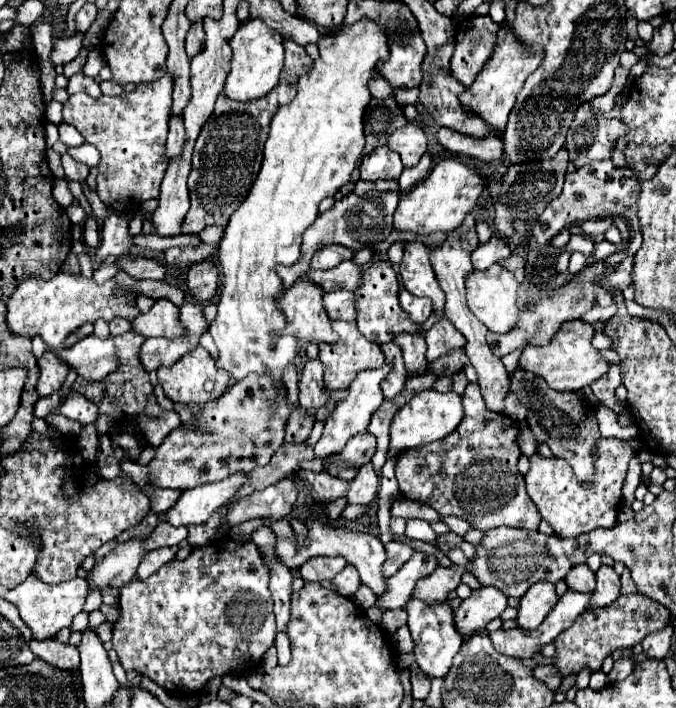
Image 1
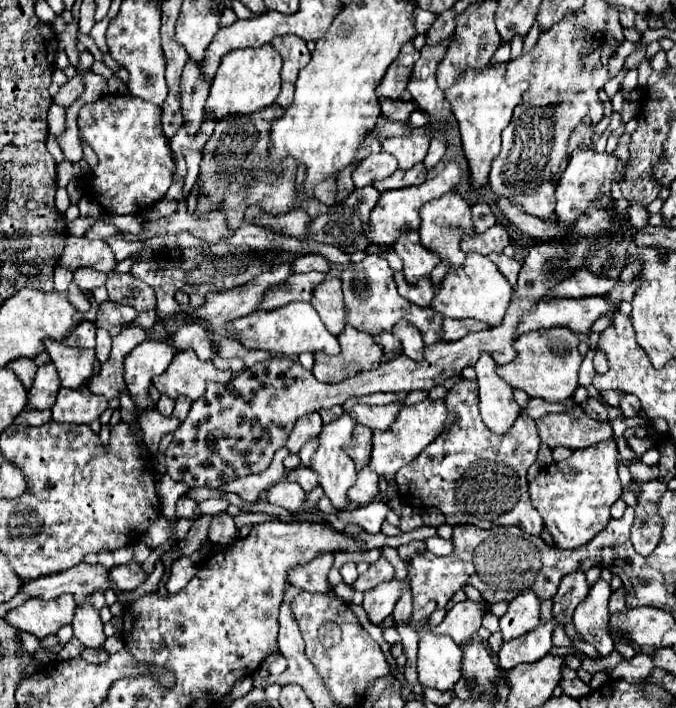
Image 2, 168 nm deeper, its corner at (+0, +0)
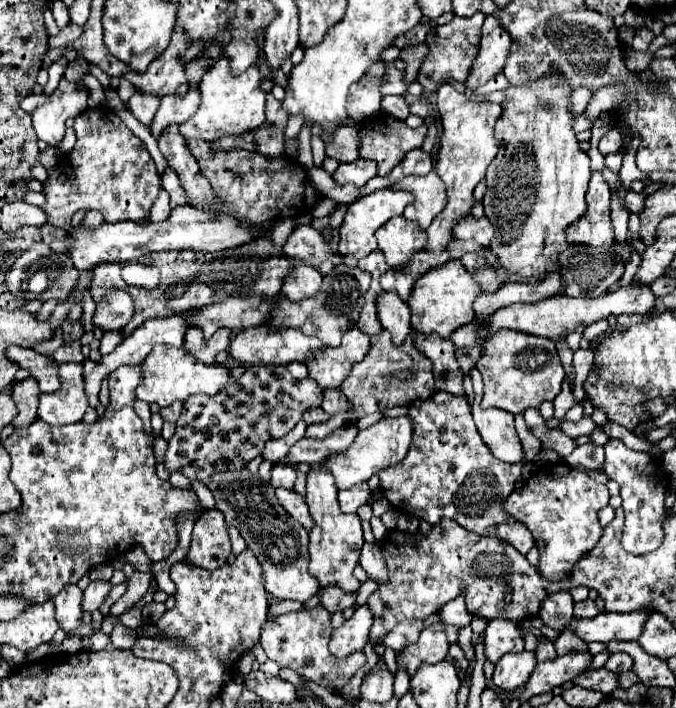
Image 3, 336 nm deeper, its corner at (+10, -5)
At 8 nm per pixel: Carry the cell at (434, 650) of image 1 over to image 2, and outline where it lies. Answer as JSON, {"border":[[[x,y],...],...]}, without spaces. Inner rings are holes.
{"border":[[[426,623],[418,629],[418,681],[422,687],[434,687],[440,691],[454,689],[460,675],[462,649],[448,635],[434,633]]]}

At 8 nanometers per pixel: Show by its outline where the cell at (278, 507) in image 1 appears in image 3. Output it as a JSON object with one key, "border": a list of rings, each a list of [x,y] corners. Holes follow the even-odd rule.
{"border":[[[278,488],[276,490],[276,496],[278,500],[282,502],[282,506],[286,508],[286,512],[298,520],[304,528],[312,528],[312,520],[310,520],[310,512],[308,512],[308,506],[306,506],[306,500],[304,496],[296,494],[294,490],[284,490],[284,488]]]}

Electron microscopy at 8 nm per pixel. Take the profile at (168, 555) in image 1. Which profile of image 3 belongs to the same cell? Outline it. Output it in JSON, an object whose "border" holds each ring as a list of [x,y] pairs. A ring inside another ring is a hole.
{"border":[[[90,582],[88,588],[84,590],[84,600],[82,600],[82,612],[94,612],[100,608],[104,598],[108,596],[112,584],[110,582]]]}

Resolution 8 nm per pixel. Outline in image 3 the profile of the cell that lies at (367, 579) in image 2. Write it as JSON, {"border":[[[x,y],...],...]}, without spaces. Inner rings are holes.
{"border":[[[324,588],[320,590],[320,606],[324,606],[328,612],[342,612],[346,608],[350,608],[356,600],[354,596],[346,596],[346,592],[342,592],[340,588]]]}

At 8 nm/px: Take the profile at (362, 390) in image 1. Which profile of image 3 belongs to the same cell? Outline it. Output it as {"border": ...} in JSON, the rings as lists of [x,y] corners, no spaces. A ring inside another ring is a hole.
{"border":[[[310,470],[306,484],[306,502],[310,508],[310,516],[314,520],[314,528],[310,530],[310,564],[308,572],[320,582],[322,588],[338,586],[344,592],[356,592],[360,588],[358,578],[354,578],[352,570],[358,564],[360,548],[364,544],[360,518],[356,514],[342,514],[338,508],[338,490],[334,486],[334,478],[326,470]]]}

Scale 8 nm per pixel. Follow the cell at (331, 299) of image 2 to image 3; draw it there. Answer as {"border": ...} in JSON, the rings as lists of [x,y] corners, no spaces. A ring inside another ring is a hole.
{"border":[[[292,262],[292,270],[282,284],[282,294],[288,300],[304,300],[306,296],[314,296],[320,284],[322,284],[322,276],[316,268],[302,262]]]}

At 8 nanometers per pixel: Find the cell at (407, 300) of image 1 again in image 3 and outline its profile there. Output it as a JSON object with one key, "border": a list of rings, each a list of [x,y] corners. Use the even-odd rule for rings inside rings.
{"border":[[[444,84],[438,90],[438,110],[442,118],[442,138],[440,148],[436,154],[436,172],[444,180],[448,188],[448,204],[446,208],[434,218],[428,228],[428,244],[422,252],[410,258],[404,268],[390,268],[382,278],[380,284],[384,290],[396,290],[402,300],[408,300],[412,284],[426,274],[434,266],[442,266],[450,260],[448,244],[454,240],[454,224],[464,218],[474,206],[474,188],[486,176],[486,168],[500,152],[500,144],[494,138],[494,124],[502,116],[502,108],[498,104],[478,104],[470,102],[464,94],[458,94],[450,84]]]}

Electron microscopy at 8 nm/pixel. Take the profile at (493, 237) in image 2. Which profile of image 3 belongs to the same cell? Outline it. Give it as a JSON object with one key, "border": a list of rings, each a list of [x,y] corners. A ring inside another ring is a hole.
{"border":[[[468,216],[454,226],[454,234],[458,240],[476,240],[482,246],[490,246],[494,238],[494,226],[486,216],[482,218]]]}

